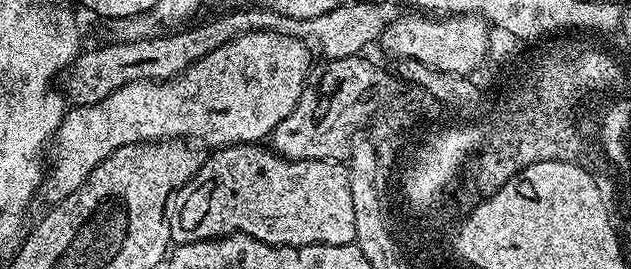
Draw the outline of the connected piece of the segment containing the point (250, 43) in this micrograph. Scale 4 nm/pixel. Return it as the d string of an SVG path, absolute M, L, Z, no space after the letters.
M249 31L245 35L235 37L221 47L217 47L217 51L211 51L209 55L197 59L184 73L178 73L176 77L171 77L168 81L131 81L125 87L113 91L113 95L105 95L105 99L101 99L97 103L68 108L67 114L63 116L61 127L55 132L53 142L55 169L48 168L45 173L45 193L47 189L48 202L64 201L70 193L75 193L77 187L81 187L81 183L85 183L85 179L91 174L93 167L97 167L109 155L113 155L113 151L117 151L126 145L136 145L142 141L186 139L188 142L198 143L200 146L208 145L208 150L214 151L244 143L259 143L264 139L270 138L271 132L277 127L277 123L281 123L281 119L285 119L285 115L289 115L289 111L293 111L293 107L297 107L297 99L301 95L303 84L307 78L307 72L311 70L312 64L313 54L311 50L306 49L303 42L299 41L296 37L281 35L273 31Z

